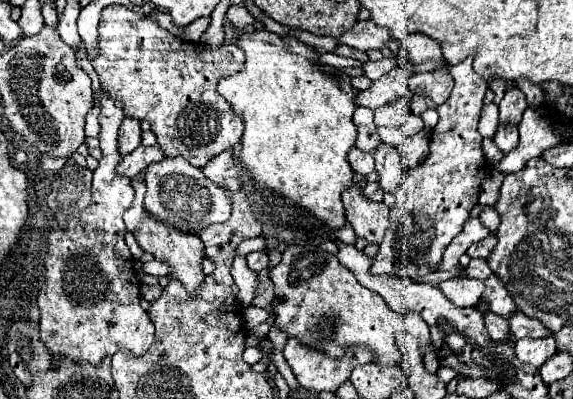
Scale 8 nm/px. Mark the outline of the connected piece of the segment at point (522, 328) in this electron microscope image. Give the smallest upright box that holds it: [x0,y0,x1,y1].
[508,312,552,342]

